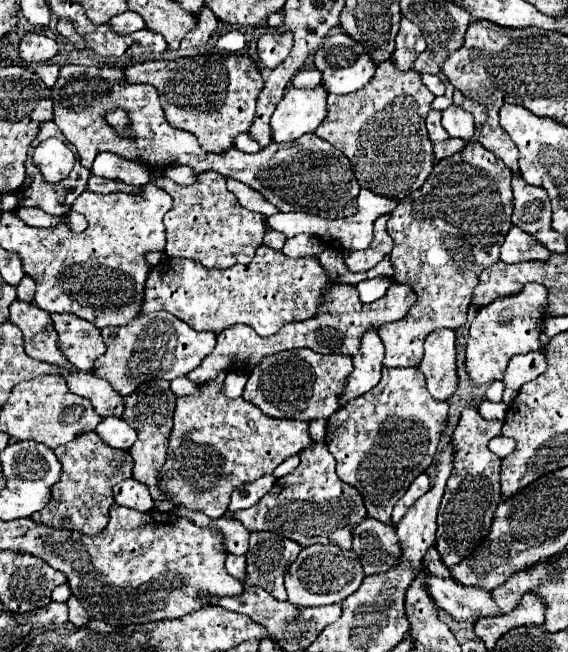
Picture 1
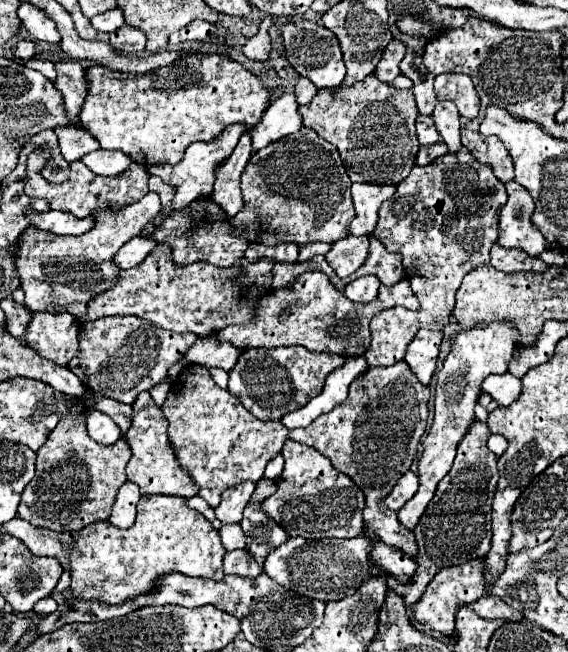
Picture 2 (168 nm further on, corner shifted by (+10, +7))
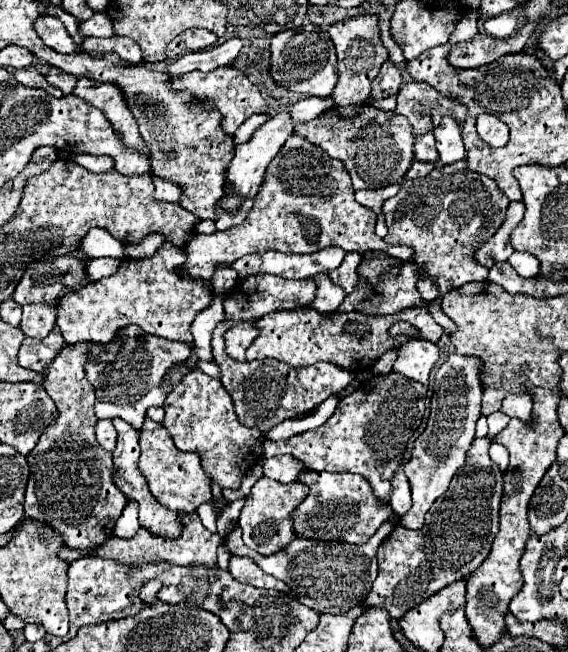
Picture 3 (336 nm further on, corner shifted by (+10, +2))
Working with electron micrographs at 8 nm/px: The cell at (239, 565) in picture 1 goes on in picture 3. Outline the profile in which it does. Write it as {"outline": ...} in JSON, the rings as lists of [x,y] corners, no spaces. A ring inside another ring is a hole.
{"outline":[[[230,557],[230,573],[234,575],[236,581],[240,583],[248,583],[248,585],[254,585],[254,587],[268,587],[268,589],[278,589],[278,591],[284,591],[288,593],[288,587],[276,579],[276,577],[270,577],[266,575],[252,559],[248,557]]]}

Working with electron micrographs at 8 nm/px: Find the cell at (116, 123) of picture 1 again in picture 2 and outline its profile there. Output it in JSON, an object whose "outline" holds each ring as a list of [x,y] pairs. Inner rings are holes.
{"outline":[[[194,54],[186,58],[186,62],[178,62],[178,66],[164,66],[162,70],[154,70],[154,74],[138,74],[138,78],[96,64],[86,70],[86,82],[88,92],[80,112],[82,124],[100,142],[100,148],[122,150],[134,162],[144,166],[176,164],[192,142],[214,140],[230,124],[244,122],[252,128],[270,104],[268,90],[262,86],[260,78],[248,72],[242,64],[218,54]]]}

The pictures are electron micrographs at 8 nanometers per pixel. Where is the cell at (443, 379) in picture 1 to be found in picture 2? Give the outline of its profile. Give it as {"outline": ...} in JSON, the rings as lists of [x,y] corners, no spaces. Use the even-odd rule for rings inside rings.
{"outline":[[[418,330],[418,334],[410,342],[408,352],[404,356],[404,362],[410,366],[410,370],[416,374],[416,378],[426,386],[430,384],[430,378],[436,370],[440,342],[442,342],[442,332]]]}

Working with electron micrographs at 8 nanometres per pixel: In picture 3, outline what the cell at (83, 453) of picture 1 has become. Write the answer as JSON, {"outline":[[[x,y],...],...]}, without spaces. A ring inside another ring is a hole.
{"outline":[[[74,343],[56,355],[44,371],[44,389],[54,399],[60,415],[44,429],[36,447],[26,457],[30,465],[30,481],[26,487],[24,517],[50,525],[64,537],[68,547],[76,549],[96,549],[102,539],[110,537],[114,523],[126,505],[126,497],[112,481],[112,453],[102,449],[94,435],[94,425],[98,421],[94,415],[96,397],[84,375],[88,353],[100,361],[110,361],[116,351],[116,345],[108,345],[102,351],[90,343]]]}

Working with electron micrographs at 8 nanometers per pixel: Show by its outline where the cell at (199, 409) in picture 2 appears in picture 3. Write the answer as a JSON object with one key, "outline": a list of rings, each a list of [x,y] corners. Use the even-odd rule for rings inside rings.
{"outline":[[[200,369],[184,375],[180,385],[164,401],[164,427],[172,435],[180,451],[194,451],[202,457],[202,469],[210,481],[218,483],[222,489],[236,491],[250,467],[260,463],[262,443],[266,435],[258,429],[242,427],[232,407],[232,399],[218,379],[204,375]]]}

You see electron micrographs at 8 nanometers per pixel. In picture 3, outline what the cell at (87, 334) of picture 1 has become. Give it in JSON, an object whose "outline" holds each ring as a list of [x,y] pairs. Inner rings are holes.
{"outline":[[[54,325],[54,331],[50,331],[50,335],[46,339],[38,341],[38,339],[26,337],[22,341],[22,347],[18,351],[18,363],[26,369],[42,373],[54,361],[58,351],[62,351],[64,347],[68,347],[68,345],[62,339],[62,333],[58,331],[58,325]]]}

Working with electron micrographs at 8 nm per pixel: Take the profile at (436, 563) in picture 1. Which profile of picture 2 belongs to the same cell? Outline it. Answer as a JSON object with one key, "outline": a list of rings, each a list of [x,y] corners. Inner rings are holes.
{"outline":[[[396,362],[388,368],[370,368],[352,384],[348,398],[322,414],[306,428],[294,428],[288,438],[304,446],[316,448],[330,458],[332,466],[350,476],[366,496],[364,522],[384,544],[400,548],[410,558],[418,552],[414,534],[398,522],[398,514],[390,510],[384,500],[392,492],[398,478],[410,470],[420,438],[426,432],[428,420],[428,386],[414,378],[406,362]]]}

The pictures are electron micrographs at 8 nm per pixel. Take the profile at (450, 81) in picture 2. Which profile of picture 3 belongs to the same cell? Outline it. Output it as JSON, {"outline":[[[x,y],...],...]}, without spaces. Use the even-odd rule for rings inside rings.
{"outline":[[[410,81],[398,93],[396,113],[408,117],[408,121],[414,127],[414,135],[422,135],[426,131],[432,131],[444,115],[456,119],[458,123],[464,123],[468,107],[458,103],[458,99],[438,95],[438,91],[434,91],[434,87],[430,87],[428,83]],[[420,119],[424,119],[428,127],[420,127]]]}

